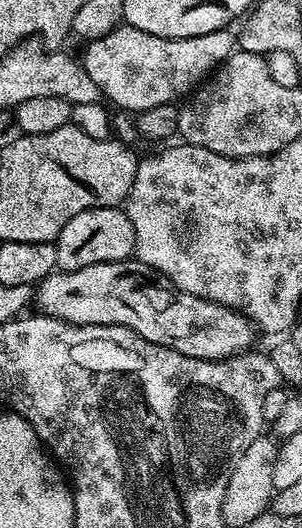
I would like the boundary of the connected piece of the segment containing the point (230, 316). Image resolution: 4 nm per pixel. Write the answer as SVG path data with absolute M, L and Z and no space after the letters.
M136 260L91 264L87 268L57 270L48 274L36 287L35 306L41 309L38 311L46 318L58 318L76 326L126 326L151 344L171 348L183 356L199 360L221 362L224 358L233 358L254 349L255 327L238 310L215 304L211 300L203 300L199 296L191 296L191 292L183 292L158 270Z

